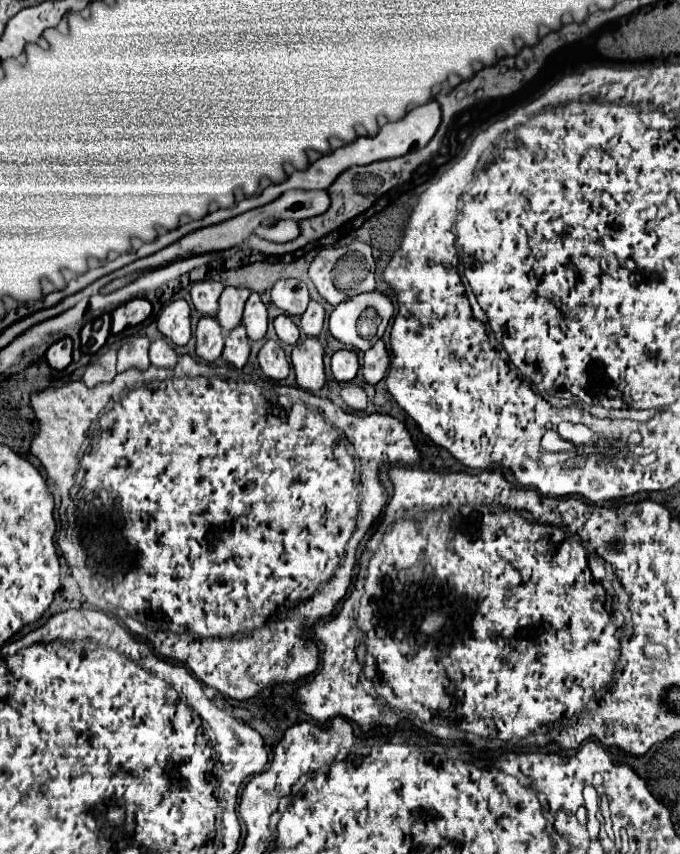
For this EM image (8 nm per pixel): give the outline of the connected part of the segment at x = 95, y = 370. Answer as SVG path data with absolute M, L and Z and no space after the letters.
M113 349L105 351L103 355L99 355L97 361L95 361L93 365L89 365L87 371L83 373L83 377L81 377L83 383L85 383L87 387L95 387L95 385L99 385L99 383L109 383L109 381L113 381L113 377L117 375L117 371L115 371L115 361L117 361L117 351L113 351Z

